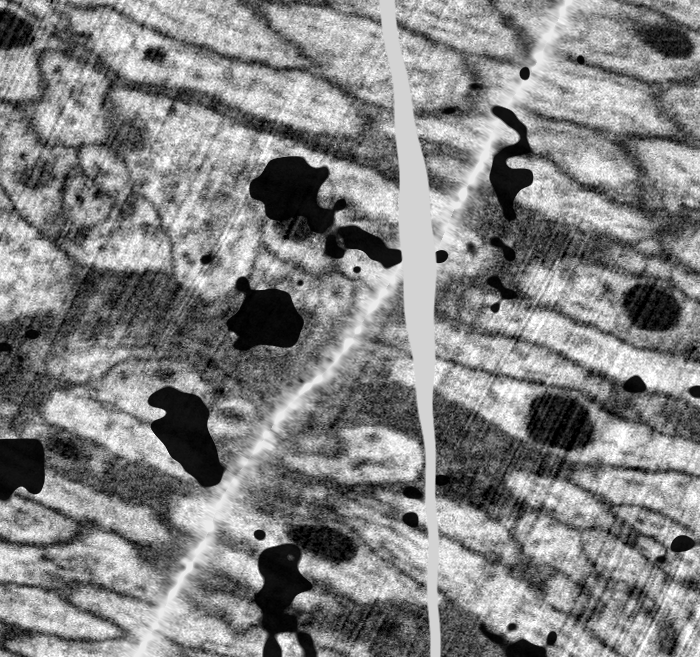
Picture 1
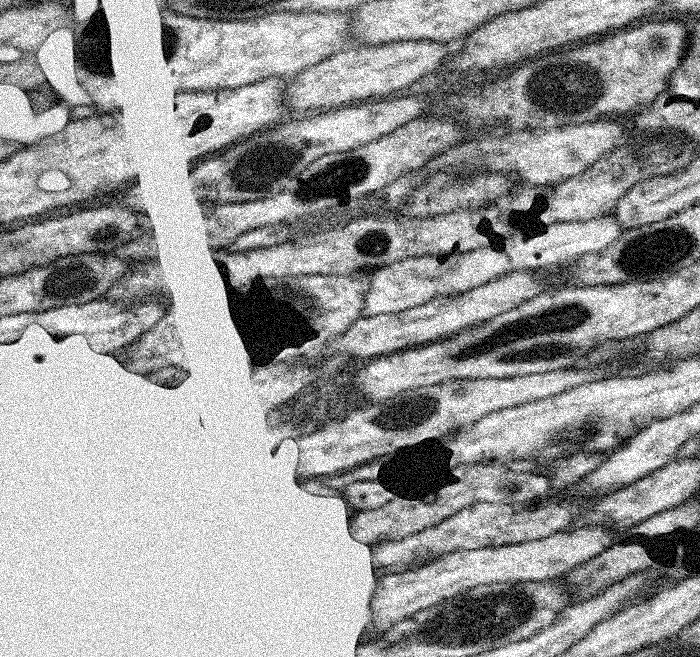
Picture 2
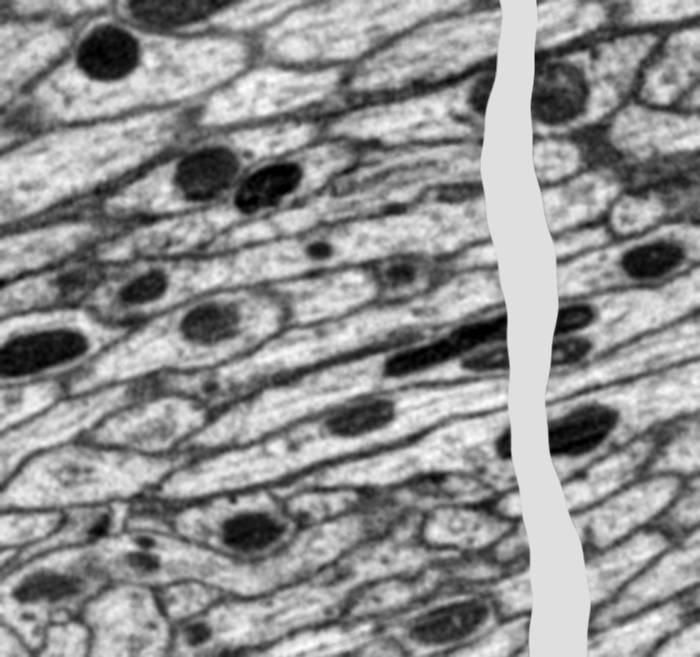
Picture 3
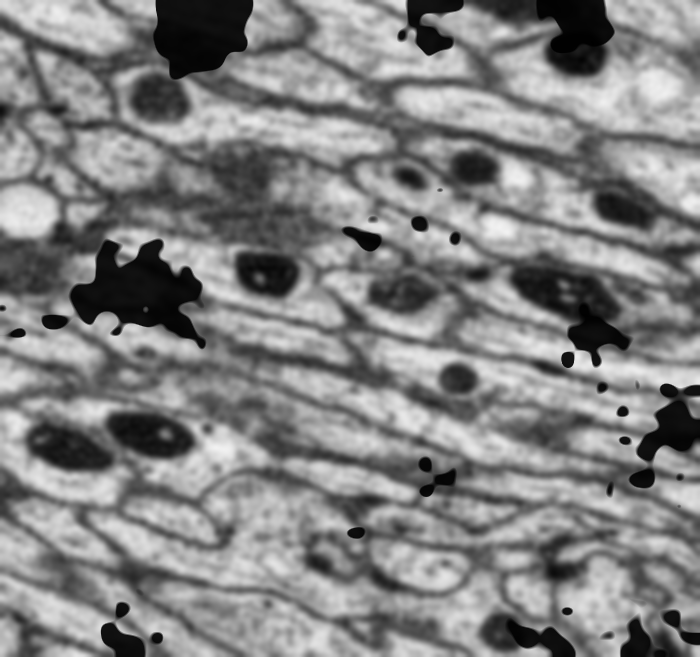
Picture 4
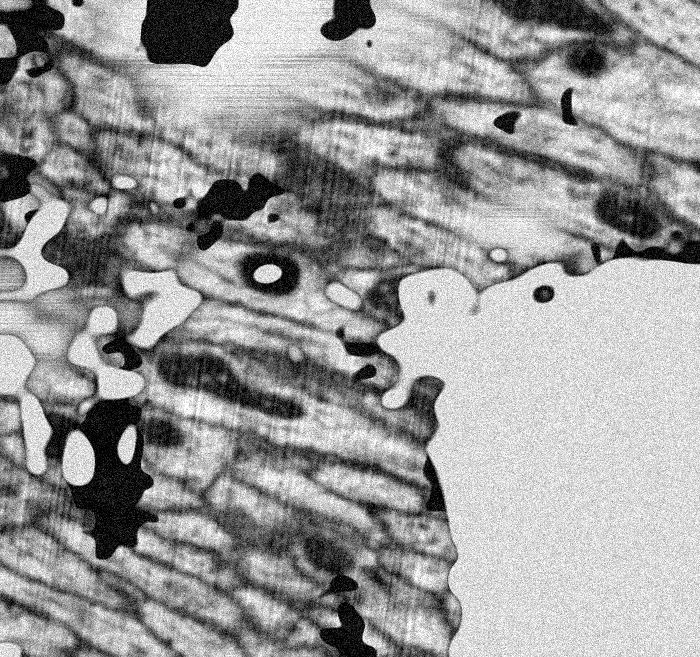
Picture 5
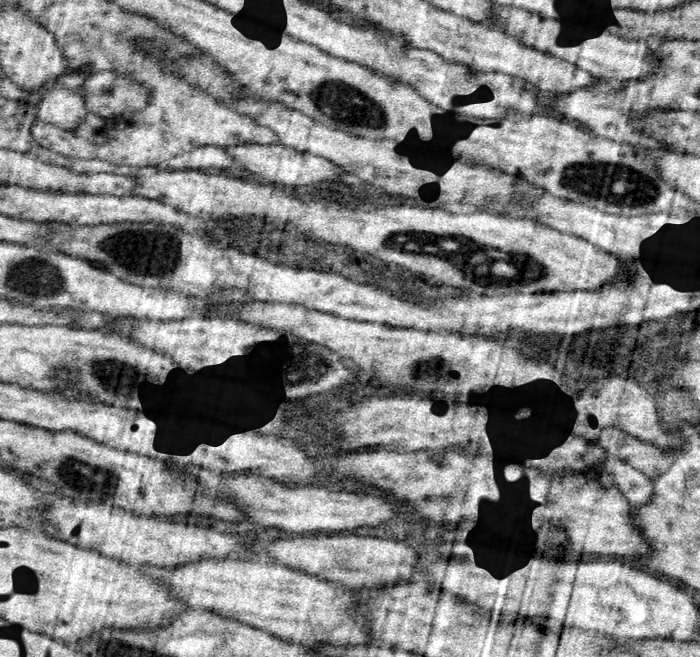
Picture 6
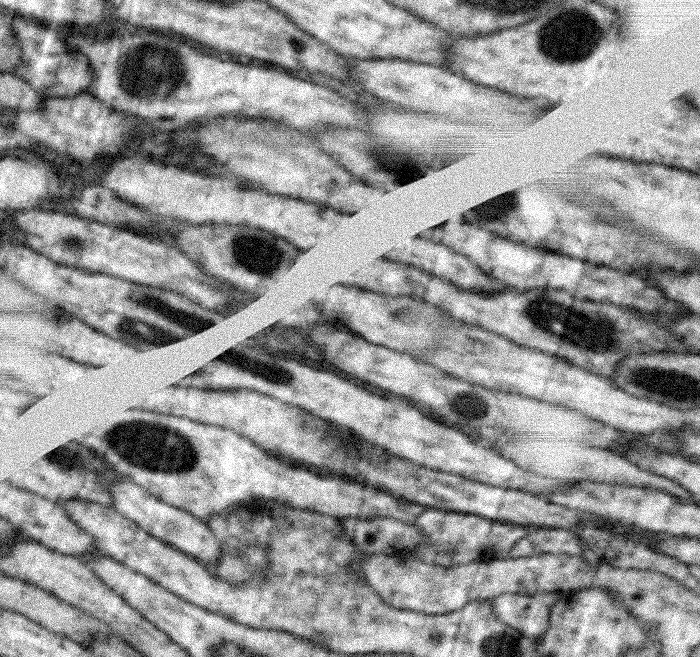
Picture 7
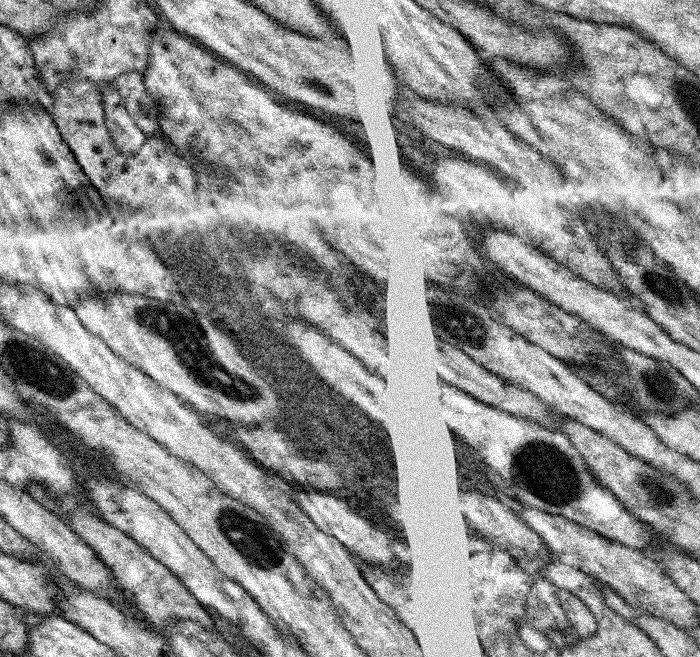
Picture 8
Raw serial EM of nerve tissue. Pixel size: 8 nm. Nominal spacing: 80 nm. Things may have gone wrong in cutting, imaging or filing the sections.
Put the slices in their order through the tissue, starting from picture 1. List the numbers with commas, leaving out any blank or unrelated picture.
1, 8, 6, 5, 4, 7, 3, 2

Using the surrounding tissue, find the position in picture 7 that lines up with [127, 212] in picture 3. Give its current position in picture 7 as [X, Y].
[574, 240]

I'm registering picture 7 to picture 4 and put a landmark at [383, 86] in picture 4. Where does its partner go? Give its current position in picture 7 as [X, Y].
[380, 71]

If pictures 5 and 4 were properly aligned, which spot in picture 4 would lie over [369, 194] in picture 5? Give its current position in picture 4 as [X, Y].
[366, 194]

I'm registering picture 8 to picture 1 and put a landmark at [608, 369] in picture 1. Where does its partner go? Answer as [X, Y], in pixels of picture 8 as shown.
[609, 435]

